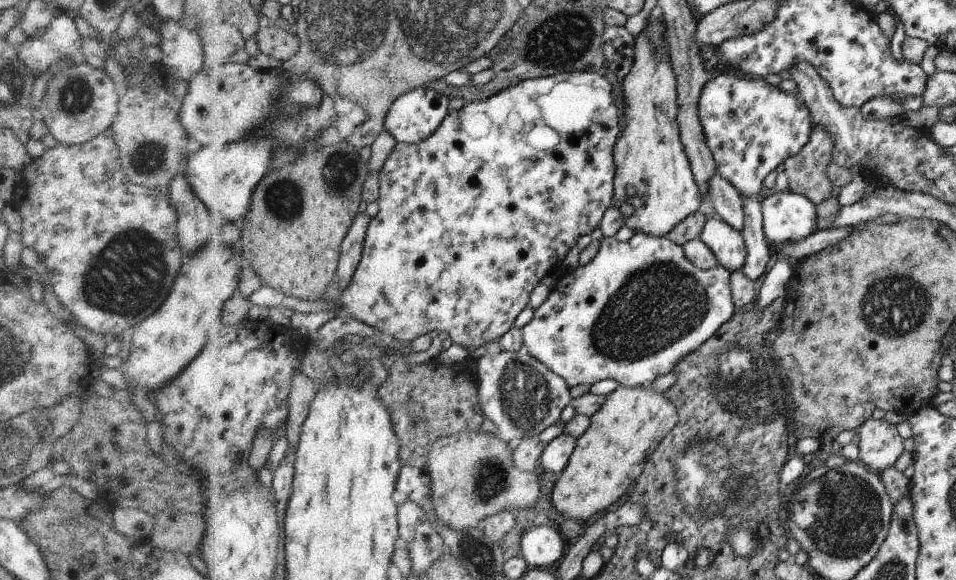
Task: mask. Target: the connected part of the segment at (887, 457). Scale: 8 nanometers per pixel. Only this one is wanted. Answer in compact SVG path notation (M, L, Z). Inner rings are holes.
M870 417L858 432L859 462L879 472L894 467L898 456L904 452L904 442L896 425Z

